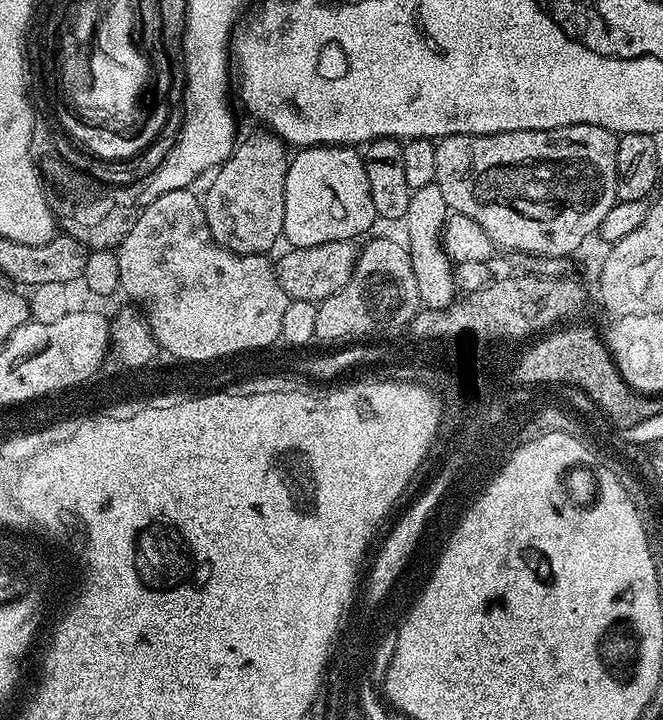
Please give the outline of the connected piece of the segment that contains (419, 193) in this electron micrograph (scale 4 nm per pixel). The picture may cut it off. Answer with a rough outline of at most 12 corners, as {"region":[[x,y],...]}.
{"region":[[441,188],[413,189],[402,221],[420,301],[456,296],[441,238],[450,209]]}

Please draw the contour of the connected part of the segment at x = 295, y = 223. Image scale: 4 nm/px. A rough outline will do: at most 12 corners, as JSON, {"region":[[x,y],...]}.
{"region":[[355,147],[289,159],[283,239],[355,241],[377,220]]}

